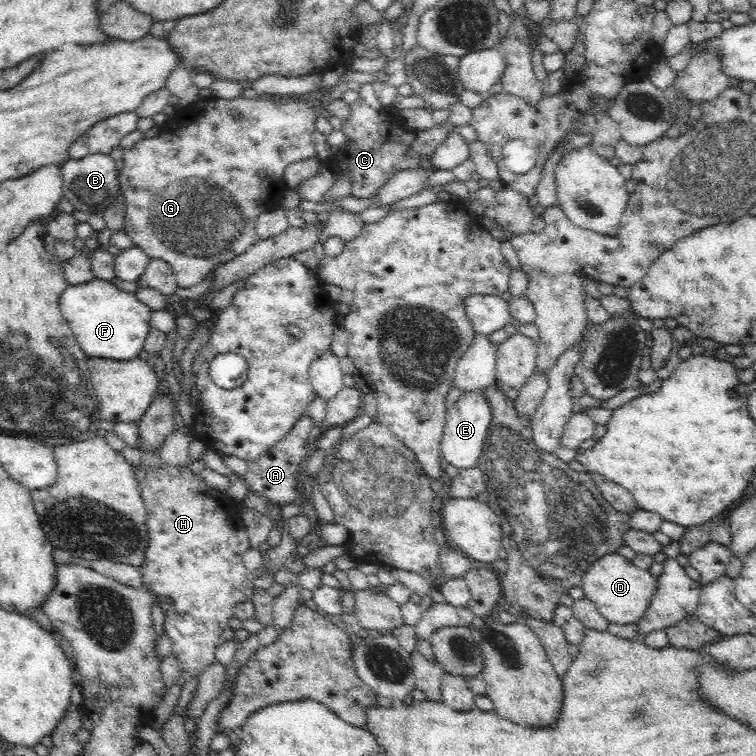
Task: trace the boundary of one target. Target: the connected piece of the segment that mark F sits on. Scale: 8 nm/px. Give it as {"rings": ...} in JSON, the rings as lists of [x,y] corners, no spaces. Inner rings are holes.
{"rings":[[[94,278],[84,284],[67,285],[58,298],[58,304],[80,348],[90,358],[135,359],[151,329],[152,309],[134,293],[117,289],[107,280]]]}

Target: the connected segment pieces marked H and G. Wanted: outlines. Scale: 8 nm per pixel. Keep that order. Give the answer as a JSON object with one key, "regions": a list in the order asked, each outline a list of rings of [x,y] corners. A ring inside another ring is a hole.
{"regions":[[[[138,466],[135,476],[146,509],[146,526],[150,534],[147,538],[146,562],[139,567],[143,588],[150,588],[155,604],[162,608],[165,632],[170,637],[179,667],[184,670],[185,678],[189,679],[190,676],[200,675],[215,661],[214,652],[218,644],[235,638],[235,630],[228,625],[234,605],[253,600],[255,576],[243,564],[243,555],[250,549],[250,541],[244,525],[240,523],[235,501],[208,486],[200,476],[193,476],[188,466]]],[[[262,96],[261,99],[248,99],[246,97],[226,100],[220,97],[200,99],[187,107],[175,107],[174,113],[167,123],[165,123],[159,135],[153,138],[143,137],[131,149],[123,150],[123,163],[119,185],[125,196],[125,222],[123,232],[133,240],[133,244],[139,246],[149,257],[162,259],[167,262],[174,271],[177,286],[180,288],[190,288],[200,284],[213,270],[224,262],[232,260],[239,254],[244,254],[254,242],[258,241],[255,231],[256,219],[260,214],[278,209],[282,204],[282,196],[289,189],[282,174],[290,162],[304,160],[304,158],[314,157],[316,148],[312,143],[312,132],[315,130],[314,118],[319,114],[323,115],[318,107],[321,101],[317,97],[306,96],[294,98],[270,98]]]]}

